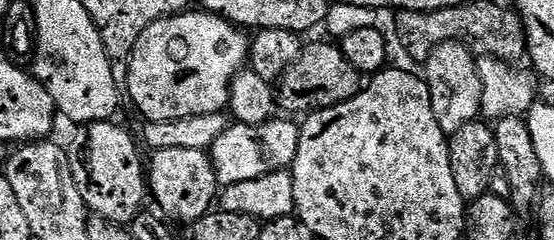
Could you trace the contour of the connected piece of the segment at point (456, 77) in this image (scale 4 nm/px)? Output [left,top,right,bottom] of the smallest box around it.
[425,40,483,133]

